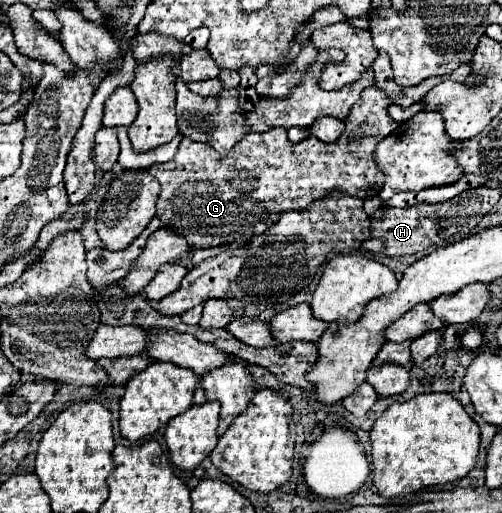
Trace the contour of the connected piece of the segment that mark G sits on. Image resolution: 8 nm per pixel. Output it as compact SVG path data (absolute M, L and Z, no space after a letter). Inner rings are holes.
M367 88L361 92L361 98L353 104L349 116L345 118L345 130L367 130L367 136L359 138L351 132L345 132L337 142L325 144L315 136L305 138L299 144L291 144L287 140L285 128L273 128L263 134L247 134L227 156L217 156L217 152L209 144L197 144L191 138L181 138L177 154L165 164L153 164L149 172L161 182L161 194L157 202L157 216L161 218L165 228L173 228L187 238L193 248L211 248L221 244L231 244L235 240L251 240L253 236L265 232L271 224L275 224L285 210L303 210L311 202L321 200L331 190L347 192L355 198L373 198L381 192L385 184L385 174L375 162L375 146L397 128L397 122L391 120L387 108L393 104L385 92L379 88Z

